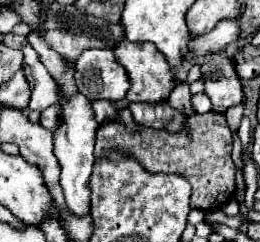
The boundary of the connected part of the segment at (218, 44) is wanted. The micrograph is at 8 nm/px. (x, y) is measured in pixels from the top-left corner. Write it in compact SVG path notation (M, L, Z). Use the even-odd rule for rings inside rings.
M239 17L221 19L211 33L205 33L199 39L189 43L189 53L185 57L189 59L191 55L201 57L201 55L207 55L211 51L223 51L227 45L231 45L239 39L239 33L241 33Z

